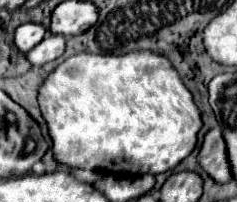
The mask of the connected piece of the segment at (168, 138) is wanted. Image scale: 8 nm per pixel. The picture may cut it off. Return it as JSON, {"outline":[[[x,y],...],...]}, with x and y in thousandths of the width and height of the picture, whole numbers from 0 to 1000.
{"outline":[[[342,257],[316,267],[300,287],[283,287],[274,307],[257,307],[181,406],[181,426],[165,436],[156,465],[156,505],[173,535],[173,564],[207,624],[207,673],[224,693],[224,772],[249,812],[274,812],[291,832],[359,832],[359,842],[426,842],[426,851],[536,851],[536,861],[679,861],[679,851],[713,851],[730,842],[772,782],[789,782],[823,713],[831,713],[831,653],[848,644],[848,564],[814,505],[806,455],[789,446],[789,426],[764,406],[747,347],[722,327],[722,307],[696,277],[646,267],[646,257],[553,257],[553,267],[519,267],[519,277],[485,277],[485,267],[376,267],[376,257]]]}

